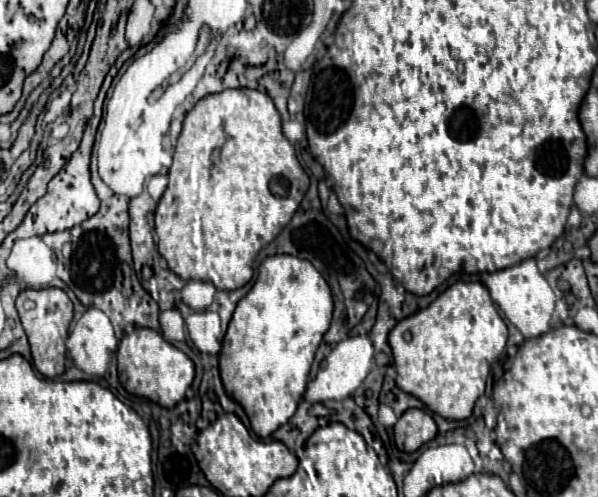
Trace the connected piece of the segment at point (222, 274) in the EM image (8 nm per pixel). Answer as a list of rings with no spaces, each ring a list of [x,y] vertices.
[[[225,89],[221,93],[203,97],[187,113],[187,117],[183,121],[183,131],[181,131],[181,135],[177,139],[175,155],[173,155],[173,165],[169,169],[169,185],[167,185],[167,189],[165,189],[165,193],[159,199],[157,209],[155,209],[155,233],[159,237],[157,249],[159,249],[161,257],[167,261],[169,269],[173,273],[177,273],[183,281],[201,279],[201,281],[211,281],[217,289],[223,289],[223,291],[239,289],[239,287],[243,287],[253,277],[253,261],[255,261],[257,253],[265,245],[269,245],[279,235],[279,231],[291,221],[291,217],[293,217],[295,209],[299,207],[307,187],[309,187],[309,177],[303,171],[303,167],[299,165],[299,161],[295,157],[293,145],[285,139],[285,135],[281,131],[281,117],[279,117],[279,113],[277,113],[277,109],[275,109],[275,105],[273,105],[269,95],[265,95],[261,91],[253,91],[253,89]]]

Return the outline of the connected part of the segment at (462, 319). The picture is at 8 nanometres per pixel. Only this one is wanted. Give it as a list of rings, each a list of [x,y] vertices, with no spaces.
[[[457,281],[429,307],[401,319],[389,333],[397,387],[421,399],[433,413],[445,419],[467,419],[475,401],[485,393],[491,365],[507,343],[507,325],[499,317],[483,283]]]

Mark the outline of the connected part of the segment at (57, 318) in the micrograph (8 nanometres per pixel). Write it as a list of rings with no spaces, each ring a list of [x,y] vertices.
[[[25,289],[17,297],[17,311],[21,325],[27,333],[29,345],[31,345],[31,355],[33,355],[33,365],[37,371],[49,379],[59,377],[65,371],[65,339],[69,333],[69,323],[73,319],[73,305],[63,289]]]

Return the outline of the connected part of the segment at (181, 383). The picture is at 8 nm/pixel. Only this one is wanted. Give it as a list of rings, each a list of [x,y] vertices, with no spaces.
[[[135,329],[131,335],[125,335],[119,341],[116,358],[119,381],[125,387],[125,391],[129,391],[131,395],[151,399],[167,409],[171,409],[185,397],[185,391],[195,377],[193,361],[177,347],[167,343],[153,329]]]

